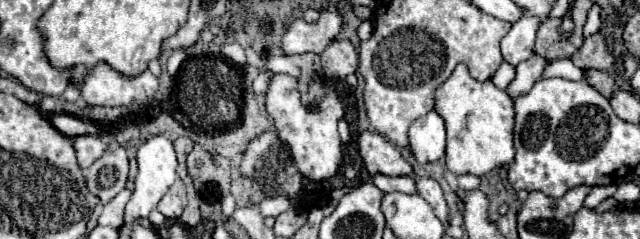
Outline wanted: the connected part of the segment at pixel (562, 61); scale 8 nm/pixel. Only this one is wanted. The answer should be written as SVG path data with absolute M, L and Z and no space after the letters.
M558 58L544 70L542 78L564 78L564 80L582 80L584 74L572 64L570 58Z

